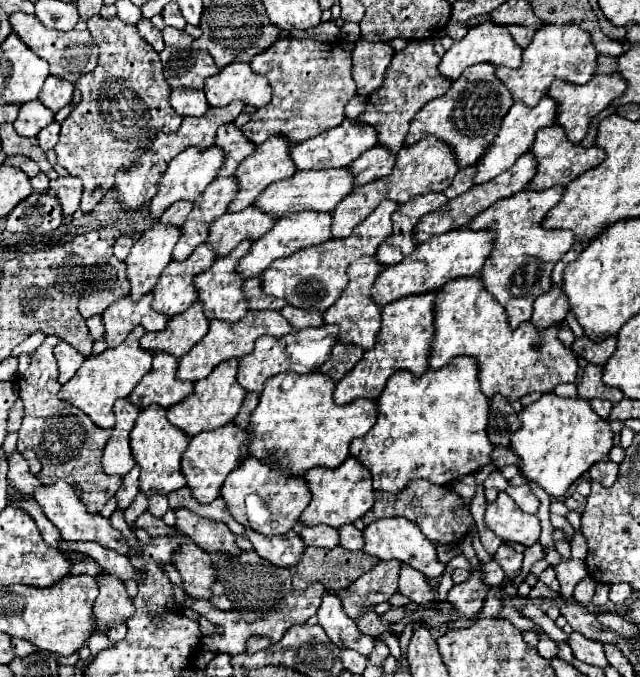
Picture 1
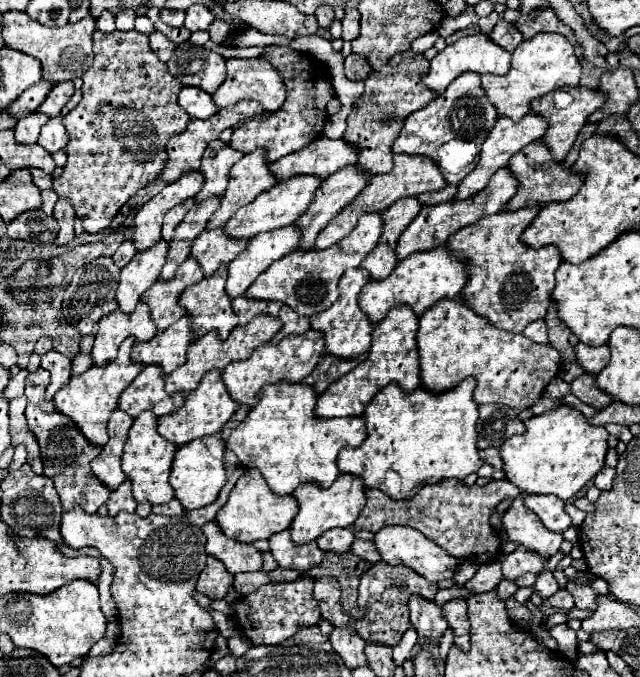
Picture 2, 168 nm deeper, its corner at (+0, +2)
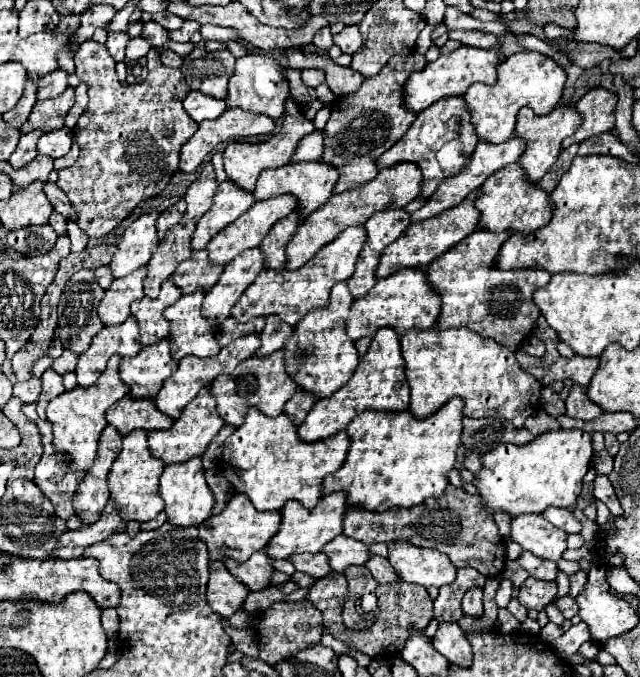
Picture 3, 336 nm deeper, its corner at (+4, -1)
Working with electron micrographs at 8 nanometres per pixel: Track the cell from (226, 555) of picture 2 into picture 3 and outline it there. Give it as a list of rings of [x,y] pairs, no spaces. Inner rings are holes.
[[[262,550],[256,552],[244,564],[236,564],[232,560],[226,560],[224,564],[226,564],[228,572],[232,576],[236,576],[242,584],[246,584],[252,592],[258,592],[258,590],[264,590],[264,588],[270,586],[270,578],[272,578],[274,568],[270,566],[270,562],[268,562],[268,558]]]

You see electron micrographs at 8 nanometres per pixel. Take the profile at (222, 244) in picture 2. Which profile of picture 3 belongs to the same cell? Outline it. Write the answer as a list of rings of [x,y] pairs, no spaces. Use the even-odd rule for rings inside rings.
[[[198,250],[192,252],[192,256],[174,270],[172,282],[182,290],[182,294],[192,294],[196,290],[206,292],[218,282],[222,270],[224,266],[212,266],[208,262],[206,250]]]

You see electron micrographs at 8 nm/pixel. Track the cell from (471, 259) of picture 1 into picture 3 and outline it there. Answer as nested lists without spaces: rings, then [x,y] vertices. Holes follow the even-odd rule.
[[[404,268],[388,278],[378,280],[364,298],[354,300],[350,316],[346,320],[346,332],[352,342],[376,334],[378,328],[392,328],[394,332],[398,332],[398,336],[404,336],[404,332],[412,328],[416,330],[432,328],[436,324],[438,314],[440,314],[440,296],[432,292],[432,288],[426,282],[426,276],[420,270]]]

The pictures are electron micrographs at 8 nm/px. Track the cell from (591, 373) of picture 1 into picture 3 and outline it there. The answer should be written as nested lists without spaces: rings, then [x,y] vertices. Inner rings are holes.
[[[572,386],[566,398],[566,416],[578,420],[594,420],[602,414],[602,408],[586,398],[586,390],[582,386]]]

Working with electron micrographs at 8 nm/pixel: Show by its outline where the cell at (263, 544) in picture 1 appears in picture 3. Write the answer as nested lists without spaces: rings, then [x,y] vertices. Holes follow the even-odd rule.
[[[320,552],[320,554],[298,554],[298,556],[292,556],[290,560],[296,564],[298,570],[302,570],[306,574],[312,574],[316,578],[324,578],[324,576],[334,572],[330,568],[328,558],[326,558],[324,552]]]

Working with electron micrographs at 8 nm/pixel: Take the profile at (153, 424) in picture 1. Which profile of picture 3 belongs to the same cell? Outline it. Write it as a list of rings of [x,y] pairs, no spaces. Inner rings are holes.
[[[132,432],[124,438],[124,448],[118,454],[118,458],[114,460],[114,464],[110,468],[110,476],[108,476],[110,498],[116,504],[120,518],[124,522],[136,520],[142,524],[142,522],[156,518],[164,510],[164,502],[158,496],[158,480],[162,476],[162,470],[164,470],[162,460],[154,458],[148,452],[146,432]]]

